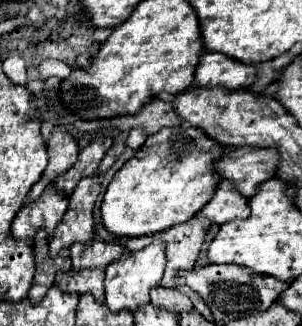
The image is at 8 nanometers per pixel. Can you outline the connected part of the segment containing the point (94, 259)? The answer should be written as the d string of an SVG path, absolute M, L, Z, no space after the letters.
M93 237L91 245L71 245L69 251L75 271L107 267L111 261L125 255L125 249L119 243L105 243L99 237Z

